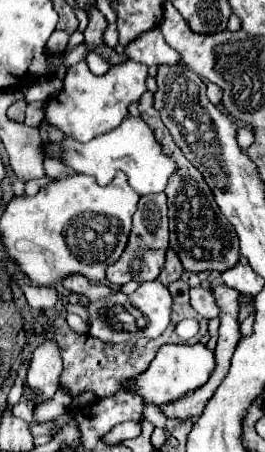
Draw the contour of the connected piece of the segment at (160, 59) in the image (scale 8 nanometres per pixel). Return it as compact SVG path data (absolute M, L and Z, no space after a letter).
M152 29L134 39L126 51L130 59L146 63L146 65L174 65L179 63L180 55L164 41L160 29Z

